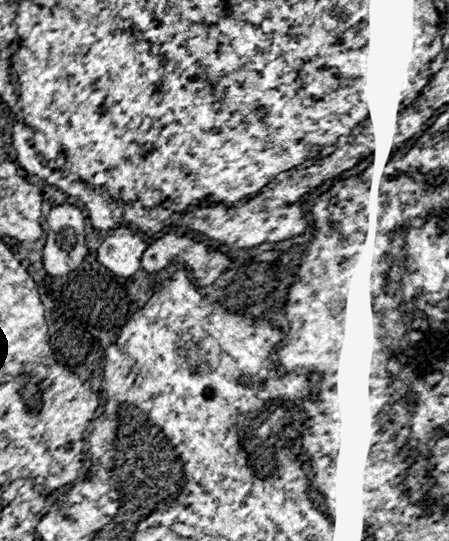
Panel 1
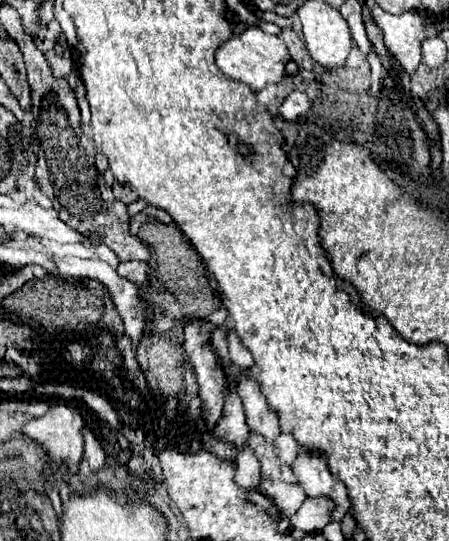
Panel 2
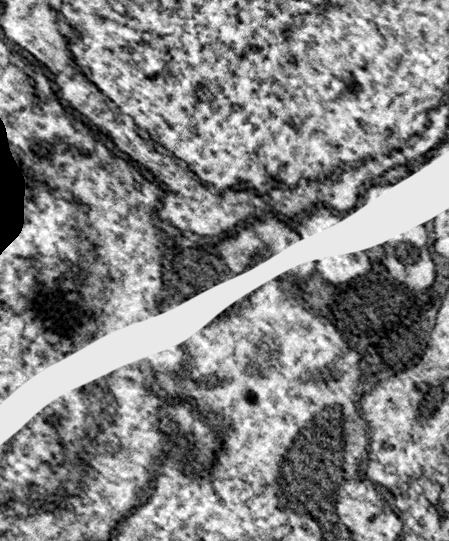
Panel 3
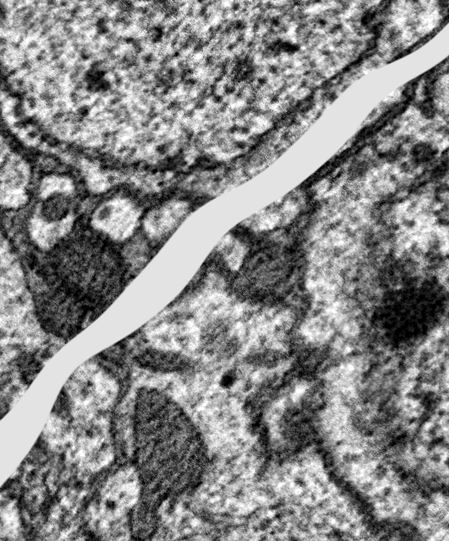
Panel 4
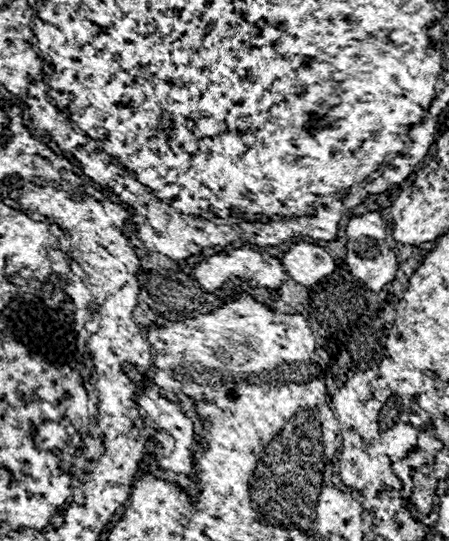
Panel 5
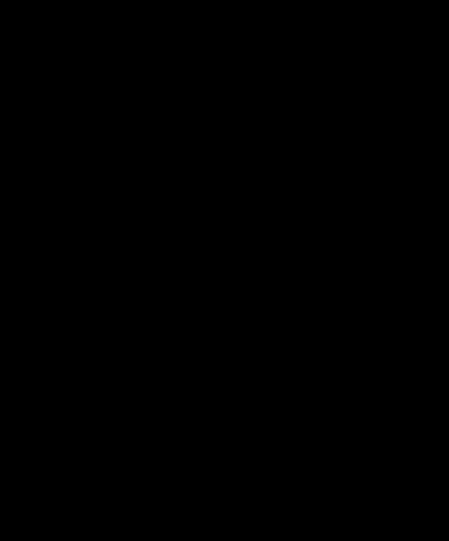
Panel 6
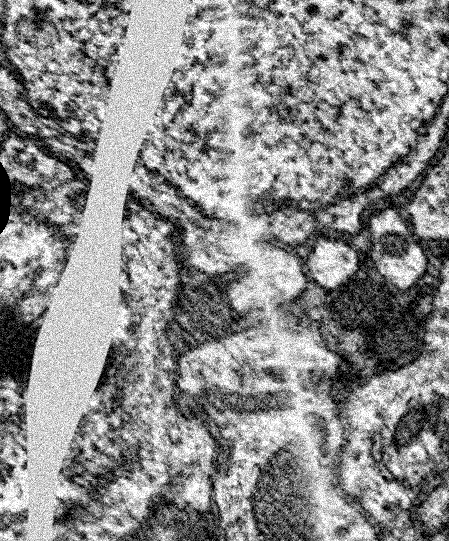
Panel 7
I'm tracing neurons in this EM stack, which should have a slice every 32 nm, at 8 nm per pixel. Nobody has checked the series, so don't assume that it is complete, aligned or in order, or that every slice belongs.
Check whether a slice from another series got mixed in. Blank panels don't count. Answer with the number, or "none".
2

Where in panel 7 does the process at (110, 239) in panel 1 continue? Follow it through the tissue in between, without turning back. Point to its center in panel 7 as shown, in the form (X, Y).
(332, 263)

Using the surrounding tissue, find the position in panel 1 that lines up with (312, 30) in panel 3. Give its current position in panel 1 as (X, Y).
(142, 58)

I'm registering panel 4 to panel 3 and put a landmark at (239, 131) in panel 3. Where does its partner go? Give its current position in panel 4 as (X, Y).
(205, 113)

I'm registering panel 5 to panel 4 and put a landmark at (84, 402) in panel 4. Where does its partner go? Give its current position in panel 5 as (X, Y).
(364, 417)

